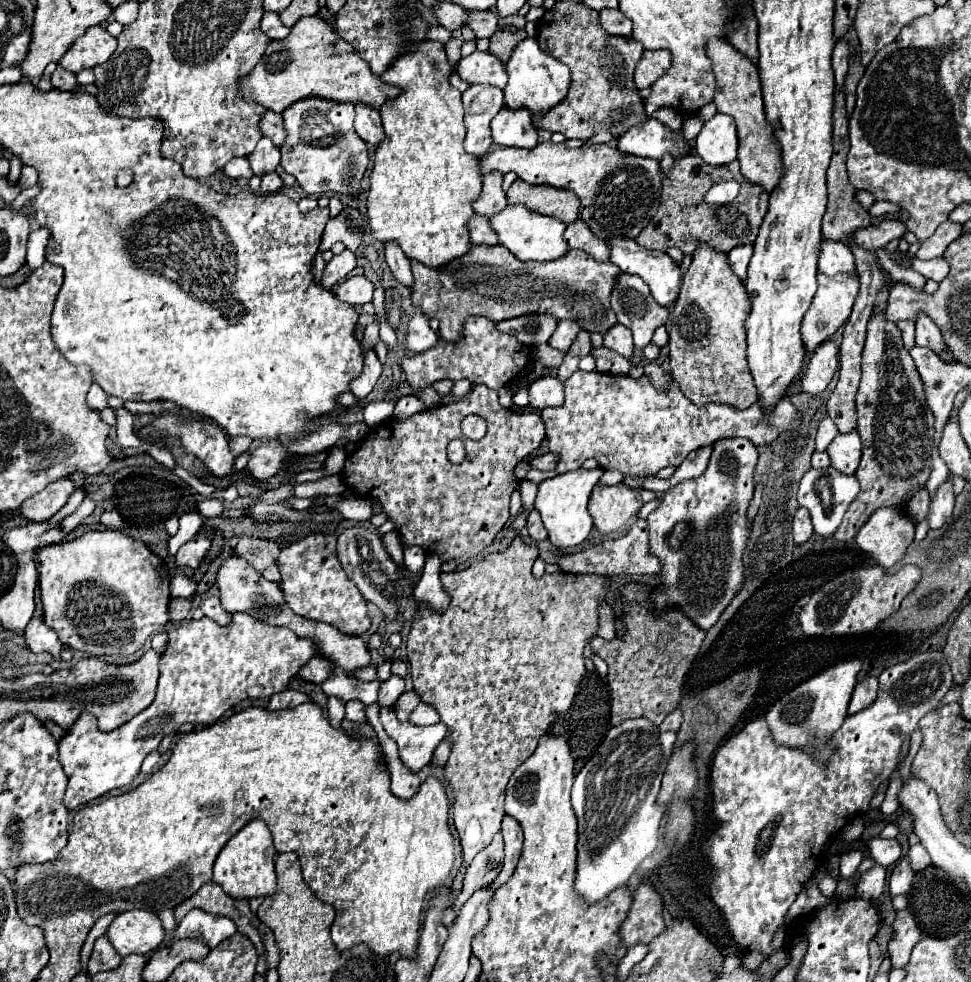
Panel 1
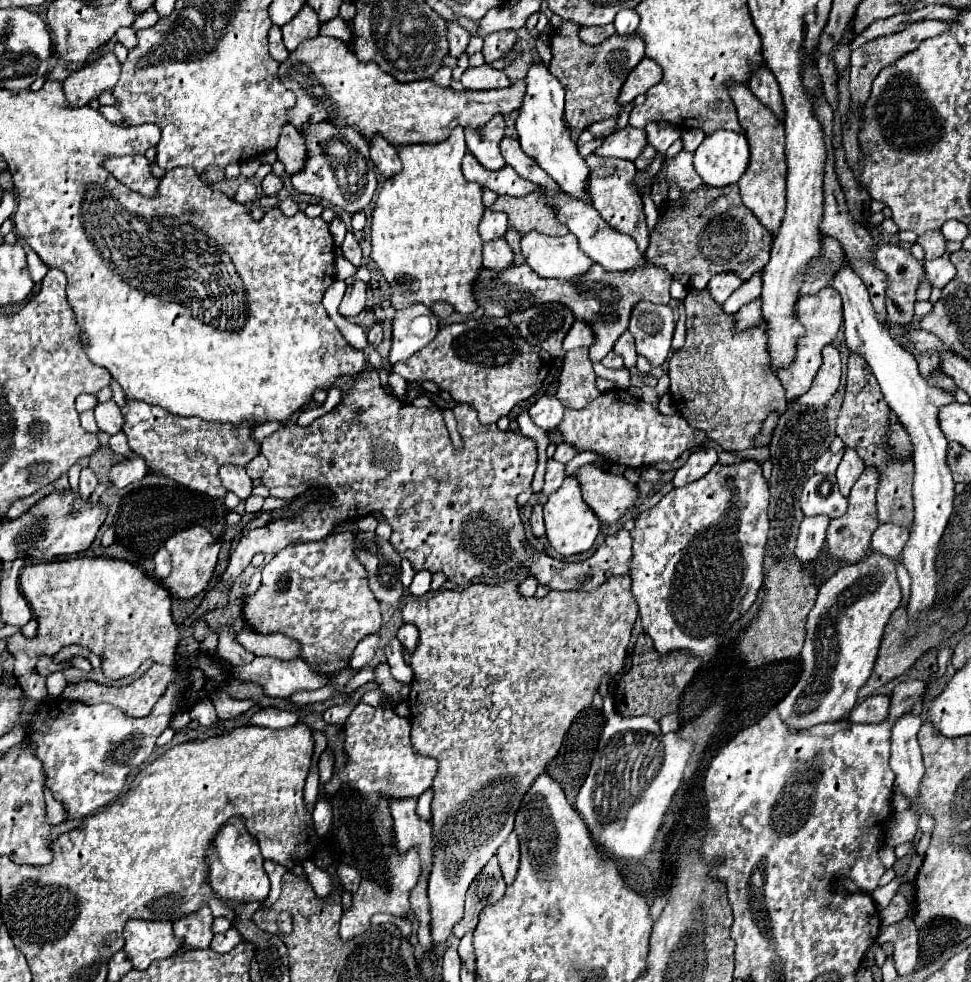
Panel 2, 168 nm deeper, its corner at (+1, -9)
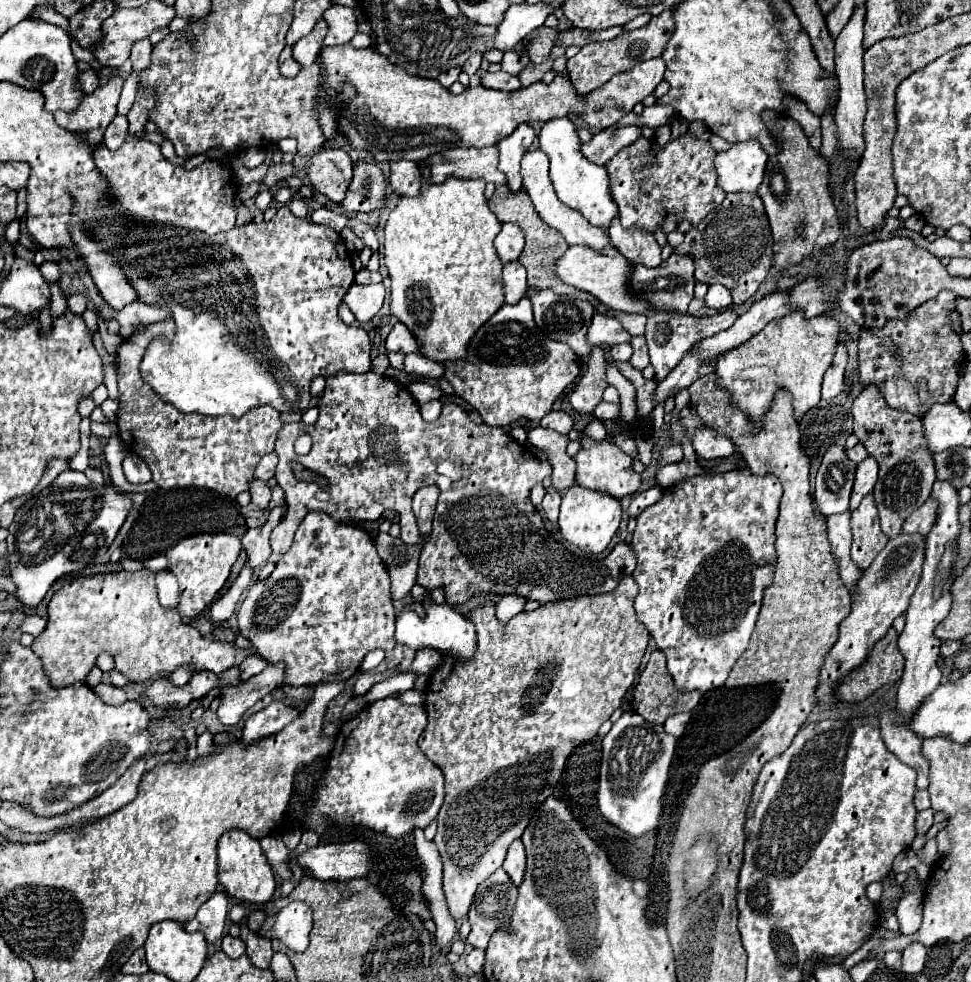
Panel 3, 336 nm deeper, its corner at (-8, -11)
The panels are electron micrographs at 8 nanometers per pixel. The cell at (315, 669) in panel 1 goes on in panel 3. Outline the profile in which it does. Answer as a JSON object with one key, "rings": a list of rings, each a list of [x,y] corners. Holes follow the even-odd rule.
{"rings":[[[270,663],[262,673],[242,681],[236,687],[228,687],[222,691],[222,705],[218,709],[218,719],[222,725],[236,725],[240,717],[262,701],[266,695],[278,691],[284,685],[286,667],[282,663]]]}

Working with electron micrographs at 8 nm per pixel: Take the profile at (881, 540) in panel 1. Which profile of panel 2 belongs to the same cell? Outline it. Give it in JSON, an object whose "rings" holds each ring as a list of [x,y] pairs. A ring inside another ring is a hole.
{"rings":[[[883,523],[873,533],[871,547],[873,547],[873,551],[879,551],[887,557],[897,559],[903,551],[907,539],[909,539],[909,529],[905,529],[901,525],[895,525],[895,523]]]}

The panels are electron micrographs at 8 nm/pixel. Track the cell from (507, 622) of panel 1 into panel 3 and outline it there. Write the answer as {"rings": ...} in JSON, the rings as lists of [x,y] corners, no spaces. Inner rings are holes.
{"rings":[[[626,577],[622,579],[622,583],[612,591],[612,593],[604,593],[604,595],[586,595],[586,597],[572,597],[572,599],[562,599],[562,601],[552,601],[552,603],[544,603],[542,607],[538,607],[536,611],[522,611],[518,615],[514,615],[508,623],[502,623],[496,615],[494,603],[484,603],[478,605],[476,609],[468,611],[466,617],[474,623],[476,627],[476,651],[470,659],[462,659],[460,655],[452,655],[452,653],[440,653],[442,655],[442,663],[438,665],[438,669],[434,671],[434,675],[430,675],[428,685],[424,689],[424,711],[428,715],[428,727],[424,729],[424,733],[418,739],[418,747],[422,749],[422,753],[444,771],[446,777],[446,785],[444,785],[444,803],[442,809],[438,813],[438,833],[434,837],[434,843],[442,855],[444,861],[444,895],[448,901],[448,911],[454,917],[454,921],[462,921],[468,915],[468,909],[472,905],[472,897],[478,889],[478,885],[482,881],[486,881],[486,877],[490,877],[498,867],[502,867],[506,851],[510,847],[510,843],[514,839],[520,839],[522,831],[526,829],[530,817],[534,815],[536,807],[540,807],[546,797],[552,795],[554,785],[558,783],[558,779],[562,777],[566,759],[570,757],[572,749],[580,743],[590,741],[592,737],[596,737],[600,725],[604,721],[610,719],[612,711],[620,707],[622,697],[626,695],[628,687],[632,685],[636,671],[640,667],[640,661],[644,657],[646,645],[648,645],[648,629],[638,621],[636,611],[634,611],[634,599],[638,595],[638,585],[634,581],[634,577]]]}

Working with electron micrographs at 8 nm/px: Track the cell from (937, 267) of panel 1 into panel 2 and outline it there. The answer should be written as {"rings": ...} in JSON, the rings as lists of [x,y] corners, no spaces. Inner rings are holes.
{"rings":[[[937,257],[931,261],[925,261],[927,279],[933,287],[945,287],[955,277],[955,267],[947,257]]]}

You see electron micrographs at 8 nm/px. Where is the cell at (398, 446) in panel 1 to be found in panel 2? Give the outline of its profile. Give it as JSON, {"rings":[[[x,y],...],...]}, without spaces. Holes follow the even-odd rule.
{"rings":[[[365,369],[359,377],[341,377],[335,381],[335,387],[341,389],[339,405],[313,421],[309,427],[297,427],[297,423],[281,425],[275,433],[261,441],[261,455],[267,457],[269,469],[261,477],[265,487],[279,485],[297,485],[307,483],[311,489],[323,489],[329,493],[327,501],[309,503],[295,517],[281,517],[265,527],[245,531],[231,551],[229,567],[223,575],[227,589],[231,589],[243,569],[251,563],[253,555],[265,553],[275,555],[293,541],[317,541],[333,533],[333,529],[347,521],[359,519],[379,511],[385,521],[393,527],[391,543],[393,547],[413,565],[415,571],[443,571],[449,581],[457,585],[467,585],[473,577],[497,577],[505,571],[527,567],[529,575],[535,577],[539,585],[547,585],[555,591],[591,591],[603,585],[613,575],[627,575],[631,563],[631,535],[621,529],[615,535],[609,535],[603,545],[595,551],[593,557],[567,563],[547,553],[535,551],[525,541],[525,527],[517,507],[517,495],[531,487],[533,473],[537,469],[537,449],[529,437],[513,431],[501,431],[497,425],[481,425],[477,413],[467,403],[453,409],[457,419],[457,429],[463,445],[457,449],[451,443],[449,431],[443,421],[443,411],[437,405],[419,409],[397,399],[393,393],[387,393],[381,387],[379,375],[375,369]]]}

